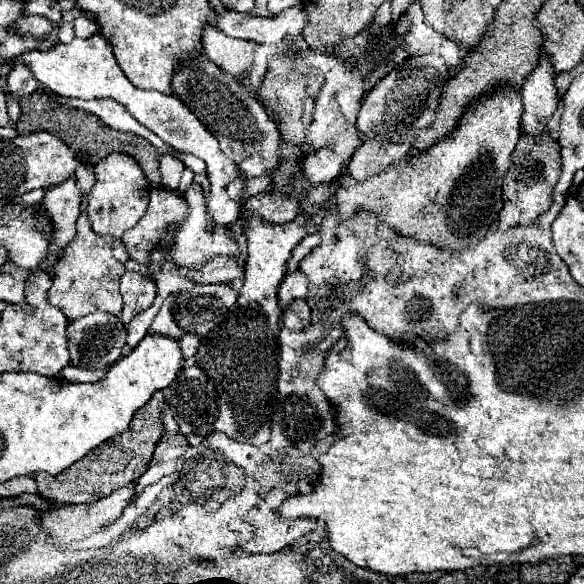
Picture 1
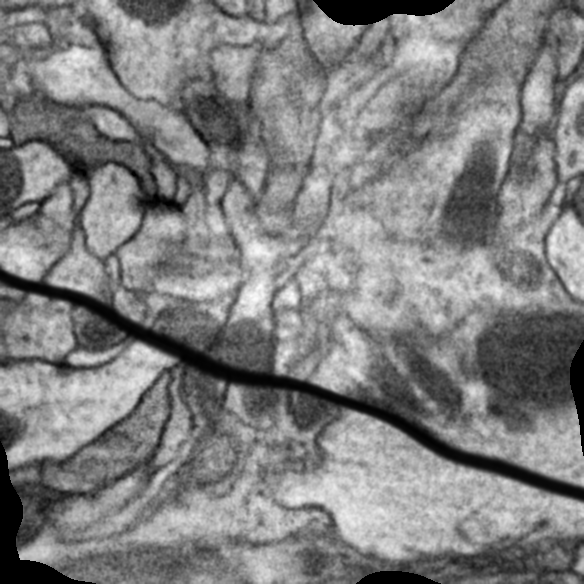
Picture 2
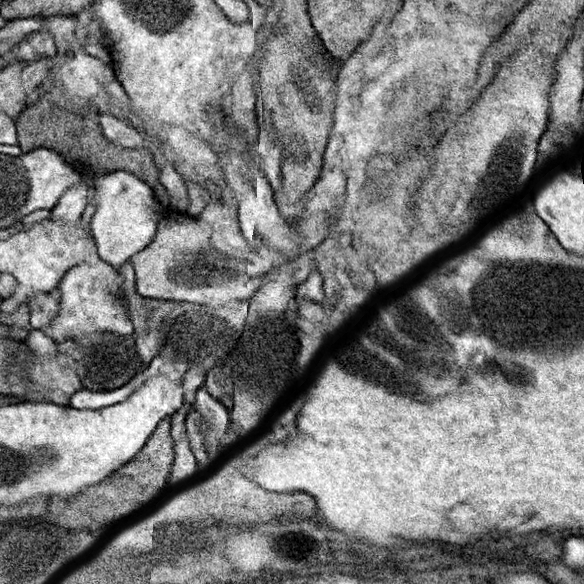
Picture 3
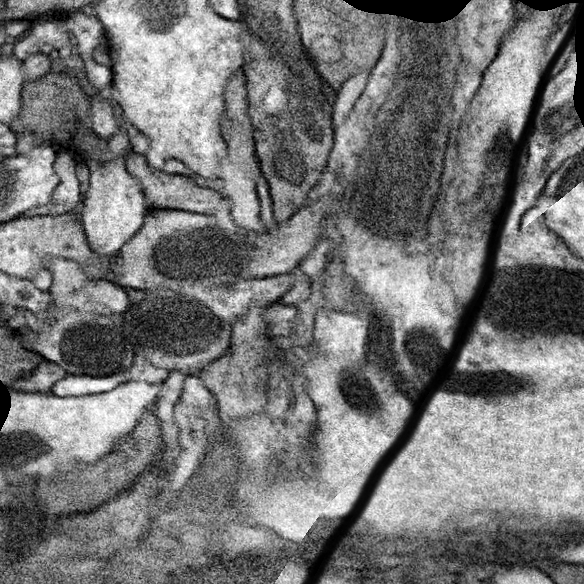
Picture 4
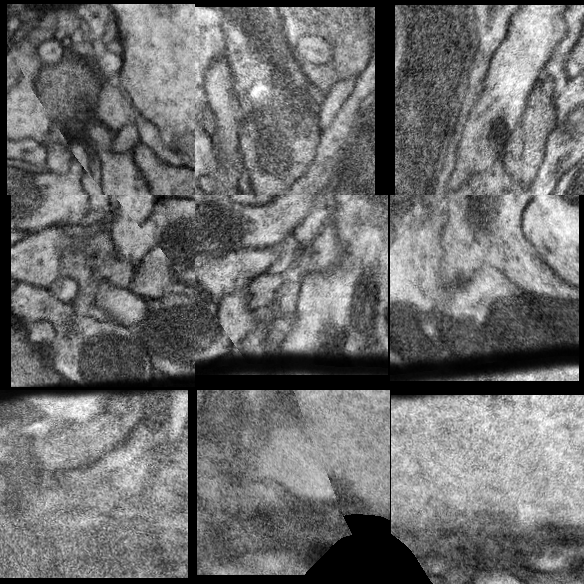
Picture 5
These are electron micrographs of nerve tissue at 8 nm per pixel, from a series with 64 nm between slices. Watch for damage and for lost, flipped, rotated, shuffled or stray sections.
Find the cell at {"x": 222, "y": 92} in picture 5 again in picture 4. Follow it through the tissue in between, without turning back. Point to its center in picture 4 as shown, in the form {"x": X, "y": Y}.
{"x": 236, "y": 93}

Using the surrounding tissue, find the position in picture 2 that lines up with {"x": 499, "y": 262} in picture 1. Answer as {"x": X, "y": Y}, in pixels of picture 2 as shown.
{"x": 493, "y": 277}

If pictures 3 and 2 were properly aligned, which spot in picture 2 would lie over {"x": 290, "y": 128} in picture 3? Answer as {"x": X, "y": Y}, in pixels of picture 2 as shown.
{"x": 278, "y": 140}

